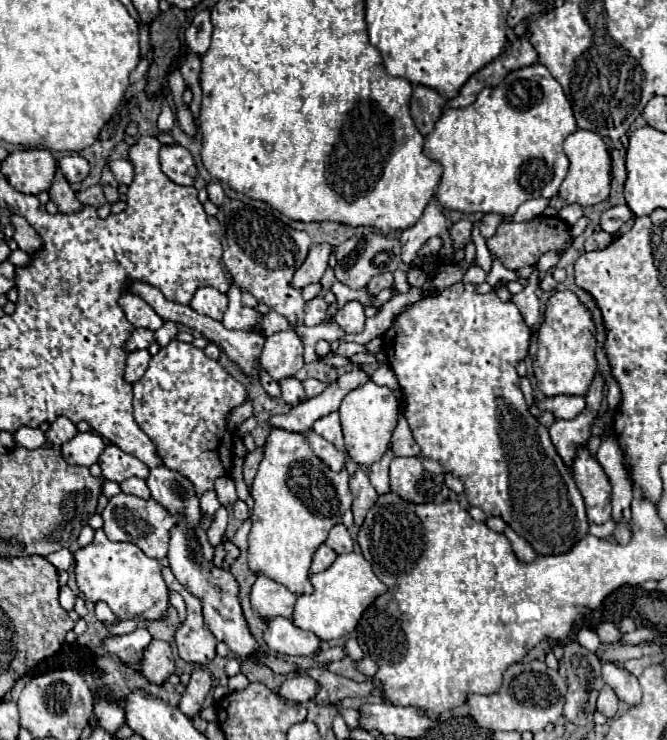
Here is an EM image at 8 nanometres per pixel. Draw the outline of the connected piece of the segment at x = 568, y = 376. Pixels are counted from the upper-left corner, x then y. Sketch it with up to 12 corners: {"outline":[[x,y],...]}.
{"outline":[[572,291],[546,301],[534,375],[586,395],[598,369],[592,313]]}

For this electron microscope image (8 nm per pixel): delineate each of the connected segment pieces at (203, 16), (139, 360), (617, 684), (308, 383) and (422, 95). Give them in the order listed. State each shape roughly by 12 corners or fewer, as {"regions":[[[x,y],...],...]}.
{"regions":[[[210,11],[186,29],[186,51],[204,55],[210,47]],[[146,349],[128,353],[126,381],[138,381],[148,369],[150,353]],[[614,663],[602,677],[628,705],[640,703],[638,679]],[[304,379],[308,397],[320,395],[326,389],[318,379]],[[416,85],[410,115],[416,129],[428,135],[446,99],[424,85]]]}

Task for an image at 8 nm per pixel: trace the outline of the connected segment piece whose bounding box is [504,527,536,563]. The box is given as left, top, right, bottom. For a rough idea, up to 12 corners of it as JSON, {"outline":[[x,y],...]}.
{"outline":[[510,527],[504,535],[508,537],[512,551],[522,563],[536,559],[532,549],[522,537]]}

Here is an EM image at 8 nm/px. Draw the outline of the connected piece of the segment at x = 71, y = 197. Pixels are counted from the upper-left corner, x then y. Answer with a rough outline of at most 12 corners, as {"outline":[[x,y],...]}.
{"outline":[[56,171],[50,199],[60,213],[82,211],[62,171]]}

